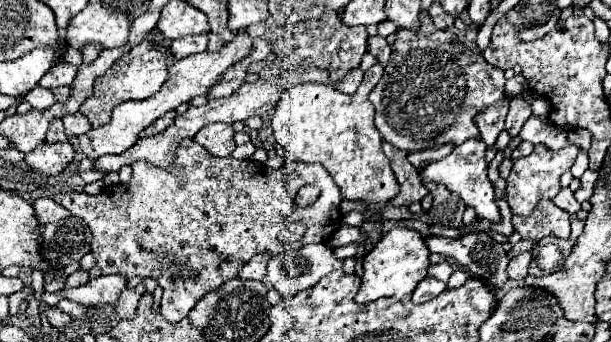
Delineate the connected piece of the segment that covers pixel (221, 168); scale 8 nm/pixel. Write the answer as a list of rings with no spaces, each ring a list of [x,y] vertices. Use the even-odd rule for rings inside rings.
[[[183,139],[175,151],[175,161],[169,167],[157,167],[149,161],[135,161],[133,177],[127,183],[105,187],[99,195],[87,193],[65,193],[53,197],[59,205],[71,211],[71,215],[81,217],[91,233],[91,251],[97,255],[97,267],[103,275],[119,273],[127,279],[133,275],[153,277],[163,287],[163,317],[169,323],[177,323],[189,315],[195,303],[209,291],[221,287],[225,281],[237,277],[239,269],[261,251],[279,255],[283,251],[299,249],[309,243],[325,243],[333,235],[333,227],[341,225],[341,193],[327,169],[319,163],[297,163],[291,167],[285,163],[279,169],[269,169],[255,161],[239,161],[233,157],[217,159],[211,157],[195,139]],[[305,185],[317,185],[321,195],[311,207],[297,207],[293,203],[295,195]],[[301,221],[307,225],[307,233],[299,243],[283,243],[279,231],[287,223]]]

